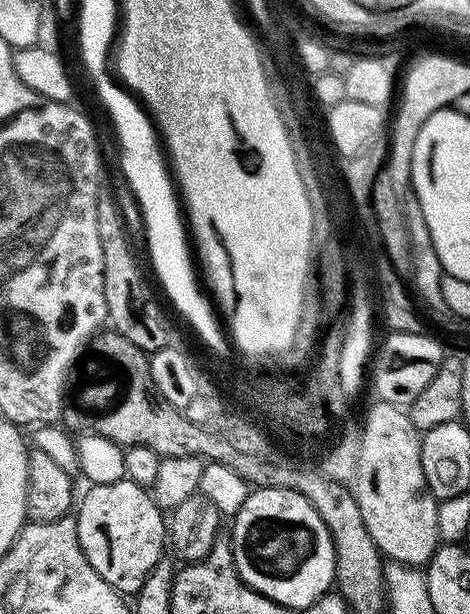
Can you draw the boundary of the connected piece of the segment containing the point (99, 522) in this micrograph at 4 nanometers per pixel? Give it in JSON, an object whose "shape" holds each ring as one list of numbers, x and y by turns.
{"shape":[[127,478,118,482,110,482,109,484,94,484,87,489,89,492,79,497,78,507,74,512,76,529,78,530,78,542,82,546,82,554,86,554,86,562,90,562,90,566,94,566,94,570,98,570,98,574,102,574,102,578,106,578,106,582,110,582,110,586,114,586,114,590,121,594,135,594,138,590,142,590,142,582,146,582,146,578,150,578,150,570,154,570,154,566,158,566,160,560,166,556,166,516,156,501,152,499,152,493,147,488,138,486,132,480]]}

